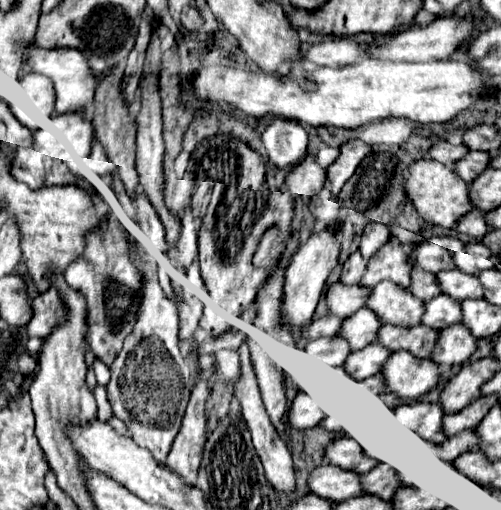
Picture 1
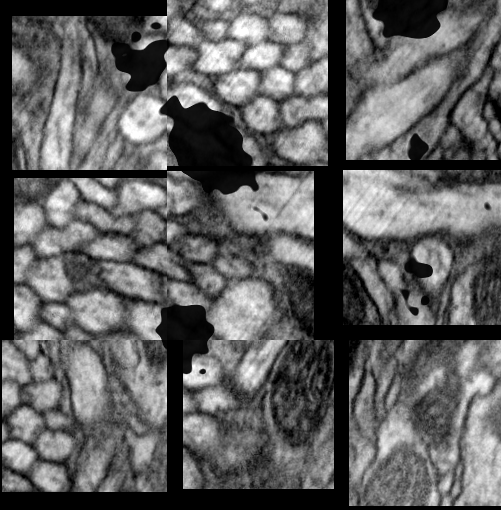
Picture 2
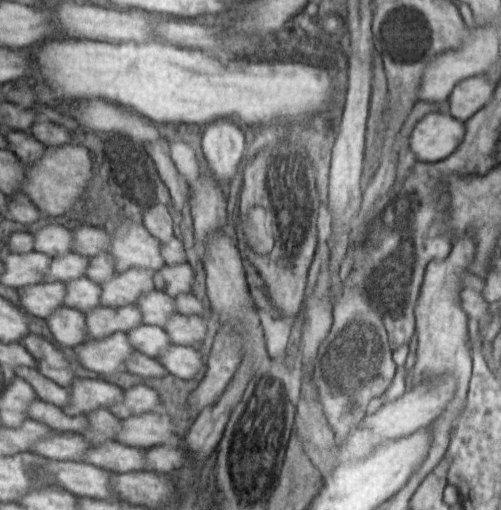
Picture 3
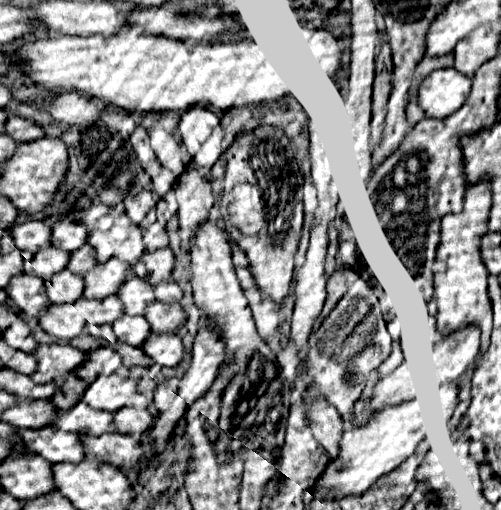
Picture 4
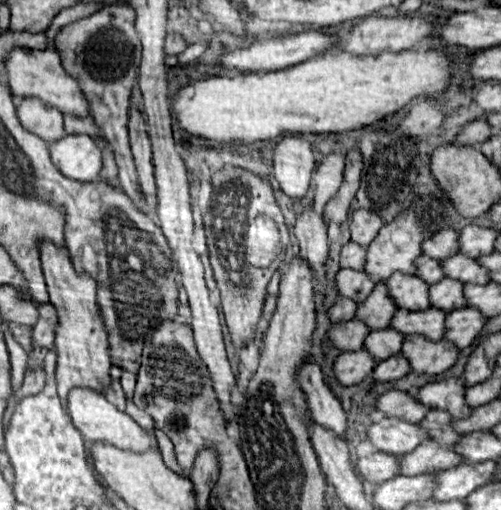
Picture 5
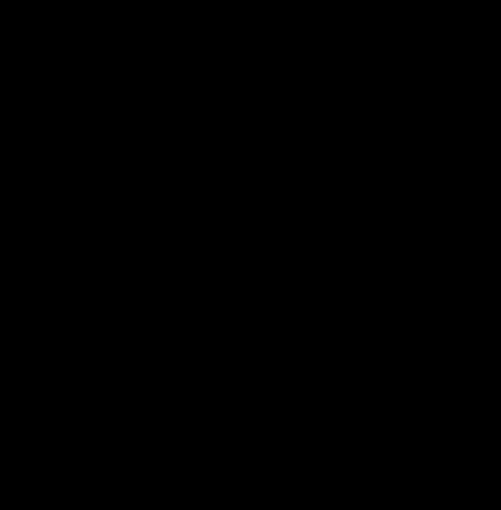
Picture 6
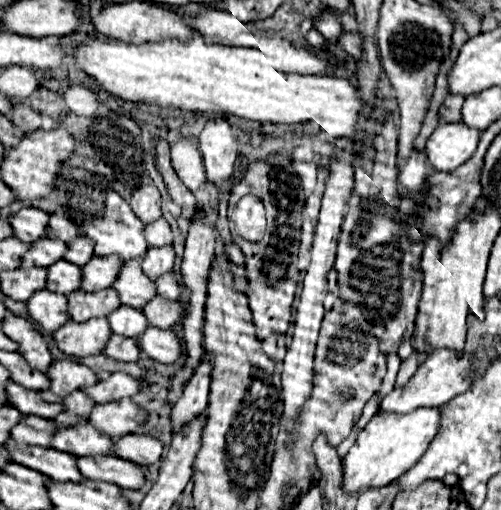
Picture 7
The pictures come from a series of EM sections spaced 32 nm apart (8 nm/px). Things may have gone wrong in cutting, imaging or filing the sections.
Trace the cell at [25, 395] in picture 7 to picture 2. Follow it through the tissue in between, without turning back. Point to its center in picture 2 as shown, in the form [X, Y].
[92, 214]

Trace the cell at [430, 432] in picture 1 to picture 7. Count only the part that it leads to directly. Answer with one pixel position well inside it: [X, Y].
[66, 377]

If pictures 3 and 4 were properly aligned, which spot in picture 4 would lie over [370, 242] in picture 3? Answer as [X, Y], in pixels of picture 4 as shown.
[381, 204]

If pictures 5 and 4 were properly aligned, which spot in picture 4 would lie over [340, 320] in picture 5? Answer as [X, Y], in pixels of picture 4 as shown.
[167, 300]

